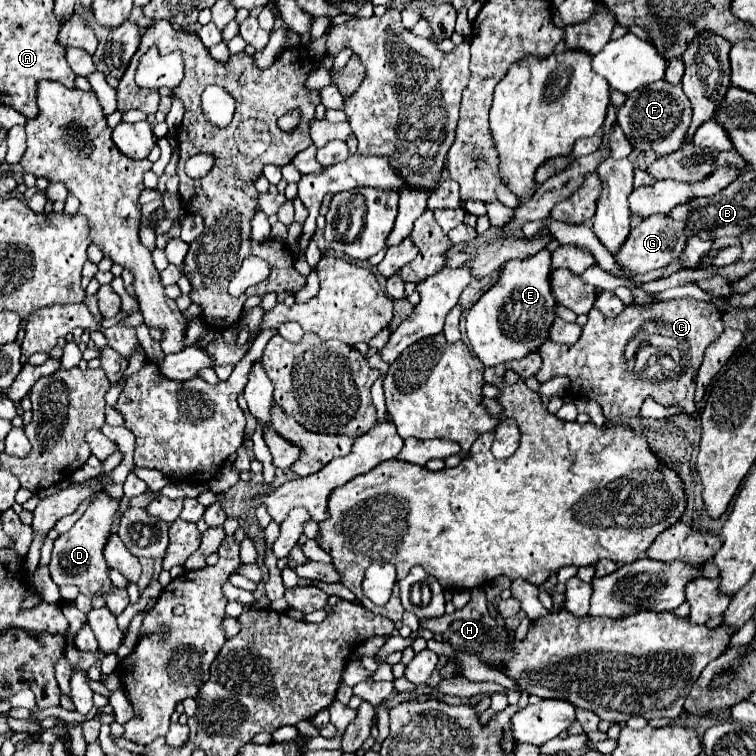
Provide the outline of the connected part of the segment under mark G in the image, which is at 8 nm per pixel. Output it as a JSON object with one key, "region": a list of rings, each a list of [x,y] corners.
{"region":[[[653,214],[647,220],[643,220],[641,224],[637,224],[635,228],[631,228],[627,244],[623,244],[623,248],[619,250],[619,256],[615,256],[615,260],[631,270],[633,274],[643,274],[655,268],[663,268],[669,262],[677,260],[679,254],[685,248],[685,224],[683,220],[673,220],[671,216],[663,216],[663,214]]]}

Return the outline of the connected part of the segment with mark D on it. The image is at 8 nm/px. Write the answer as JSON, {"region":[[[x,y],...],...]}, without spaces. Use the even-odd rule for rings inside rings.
{"region":[[[99,494],[89,504],[85,514],[73,524],[73,528],[55,540],[53,556],[51,556],[51,564],[49,564],[51,578],[55,584],[59,584],[59,586],[75,584],[79,588],[79,592],[89,598],[111,592],[113,584],[109,580],[109,566],[103,558],[103,548],[107,544],[107,538],[111,536],[111,524],[117,516],[117,510],[119,510],[119,500],[115,500],[107,494]]]}

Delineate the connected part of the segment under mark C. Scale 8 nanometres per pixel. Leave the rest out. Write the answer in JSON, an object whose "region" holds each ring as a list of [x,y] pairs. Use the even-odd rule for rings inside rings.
{"region":[[[679,298],[661,304],[647,306],[627,306],[617,318],[605,318],[597,308],[589,312],[589,320],[583,326],[583,334],[575,344],[557,344],[547,340],[539,348],[542,358],[541,370],[535,374],[540,383],[554,376],[567,376],[571,380],[571,392],[575,398],[591,398],[601,408],[607,420],[617,422],[621,418],[637,416],[645,398],[653,398],[661,406],[681,406],[685,414],[695,412],[695,376],[703,360],[707,346],[723,332],[721,312],[709,302],[699,302],[695,298]]]}

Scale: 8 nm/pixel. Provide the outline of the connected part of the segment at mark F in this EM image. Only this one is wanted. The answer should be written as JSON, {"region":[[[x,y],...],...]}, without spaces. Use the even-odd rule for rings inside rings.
{"region":[[[659,80],[651,86],[637,88],[635,92],[627,94],[627,102],[617,112],[617,122],[635,150],[649,154],[653,152],[655,156],[667,156],[683,144],[683,136],[687,132],[687,126],[691,124],[691,108],[681,84],[675,86]]]}

